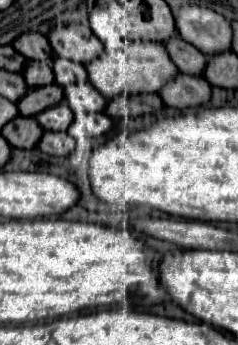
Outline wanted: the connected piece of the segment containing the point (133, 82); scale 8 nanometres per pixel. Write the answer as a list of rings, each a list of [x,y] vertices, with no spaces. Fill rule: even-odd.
[[[124,39],[120,47],[104,47],[104,51],[94,59],[84,63],[90,83],[104,95],[104,97],[116,97],[124,93],[128,85],[128,93],[158,93],[166,81],[176,77],[178,69],[170,61],[166,49],[158,41],[128,41]]]

